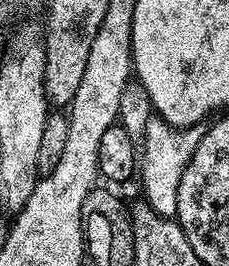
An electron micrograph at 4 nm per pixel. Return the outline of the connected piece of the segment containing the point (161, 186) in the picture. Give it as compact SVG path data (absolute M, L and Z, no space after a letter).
M156 116L147 123L139 150L137 176L141 178L146 205L161 217L171 218L177 213L179 180L204 131L199 124L188 128L173 127Z

